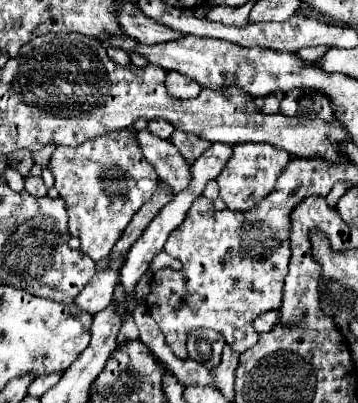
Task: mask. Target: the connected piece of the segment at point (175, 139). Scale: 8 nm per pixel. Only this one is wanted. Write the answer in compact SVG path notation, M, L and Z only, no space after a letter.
M175 130L169 140L179 148L179 152L183 154L183 158L189 164L193 164L193 160L199 156L199 152L203 152L207 146L211 146L207 140L201 140L199 136L193 136L193 134L187 134L181 130Z

